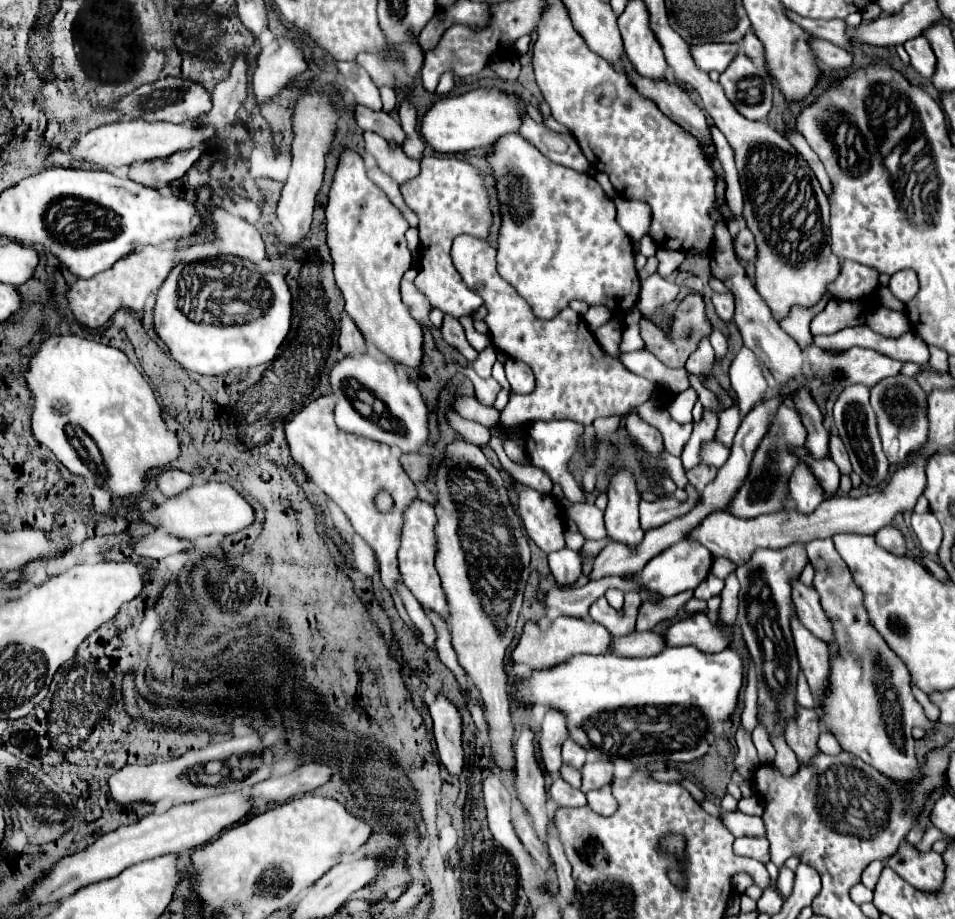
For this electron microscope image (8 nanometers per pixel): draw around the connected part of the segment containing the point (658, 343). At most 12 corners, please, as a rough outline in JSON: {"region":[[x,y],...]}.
{"region":[[682,299],[672,333],[642,319],[646,349],[668,367],[684,367],[710,335],[704,299]]}

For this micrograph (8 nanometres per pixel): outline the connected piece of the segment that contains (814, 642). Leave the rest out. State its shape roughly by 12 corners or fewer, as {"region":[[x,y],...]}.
{"region":[[792,617],[792,635],[812,695],[828,679],[828,645]]}

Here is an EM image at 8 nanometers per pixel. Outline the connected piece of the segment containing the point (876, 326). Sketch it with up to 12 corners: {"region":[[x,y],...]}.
{"region":[[876,307],[866,325],[892,339],[910,331],[904,313]]}

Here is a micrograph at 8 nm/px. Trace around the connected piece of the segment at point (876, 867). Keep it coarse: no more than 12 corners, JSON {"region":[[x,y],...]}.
{"region":[[872,861],[862,871],[862,883],[874,889],[884,861]]}

